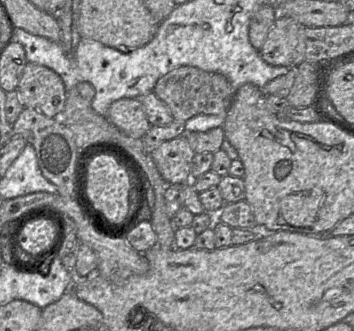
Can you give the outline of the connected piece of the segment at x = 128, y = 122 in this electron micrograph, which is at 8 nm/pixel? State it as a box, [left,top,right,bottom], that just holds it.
[107,98,151,138]

